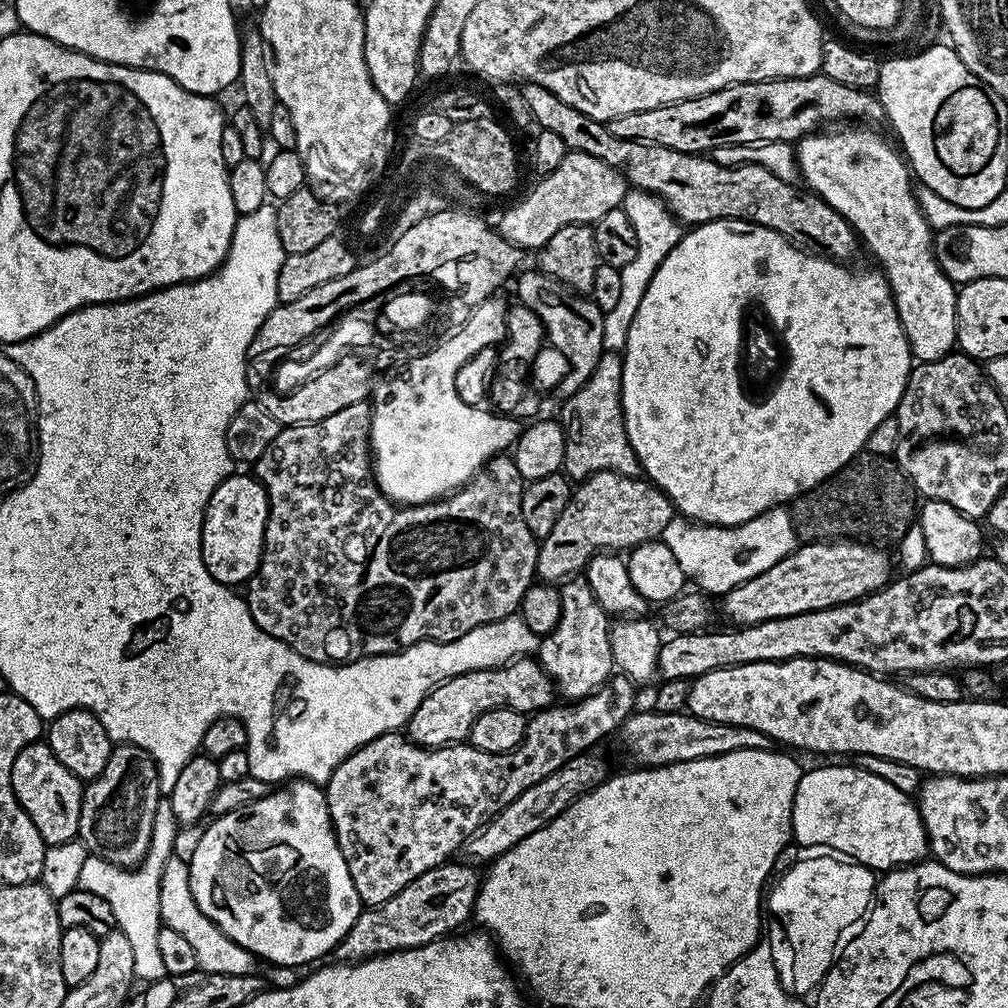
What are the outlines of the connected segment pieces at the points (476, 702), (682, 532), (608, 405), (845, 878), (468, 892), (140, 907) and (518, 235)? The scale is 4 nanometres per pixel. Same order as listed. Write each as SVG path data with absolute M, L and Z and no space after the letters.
M517 658L499 668L470 670L437 684L408 719L406 735L424 748L444 748L448 744L467 741L476 719L490 710L513 708L525 714L535 714L552 707L553 703L554 681L539 659Z
M777 506L761 512L750 522L721 528L718 524L698 524L687 518L674 518L666 526L662 543L678 558L685 577L692 580L705 594L723 594L742 582L770 570L797 547L796 531L792 529L792 513L787 507Z
M606 350L598 358L598 366L594 366L594 374L590 374L590 378L574 395L563 401L564 409L561 410L560 416L558 415L558 420L564 425L564 467L562 472L569 481L587 480L596 472L617 472L623 476L641 475L640 459L634 454L624 425L624 411L622 410L623 369L623 359L617 353Z
M808 854L805 860L790 865L776 885L771 885L772 893L770 888L766 896L767 911L772 911L772 921L766 924L766 947L772 951L776 978L789 996L804 998L820 987L824 975L838 959L842 941L867 917L877 883L877 873L854 859L840 854Z
M456 863L426 870L426 874L418 874L410 886L398 890L390 902L382 902L377 908L365 907L354 926L337 942L335 959L341 964L357 964L375 956L426 946L459 933L465 927L463 924L473 919L482 876L472 869L475 867L471 863Z
M88 859L82 865L79 887L90 894L98 894L98 898L106 898L110 902L110 910L116 919L115 927L130 938L130 947L134 950L134 970L136 980L153 982L165 979L159 949L159 932L162 927L160 907L158 906L159 875L132 876L136 874L116 874L120 876L92 876L93 861Z
M569 151L558 162L553 172L541 175L540 181L528 192L525 200L517 202L500 216L498 231L505 240L521 250L539 250L562 226L571 224L595 224L602 214L621 207L630 185L619 168L612 168L602 158L594 158L585 152Z

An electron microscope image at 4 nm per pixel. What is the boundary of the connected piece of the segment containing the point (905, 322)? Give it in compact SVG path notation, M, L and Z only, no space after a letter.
M844 126L841 132L828 132L832 130L820 130L815 134L809 134L799 141L798 160L800 156L800 172L804 175L804 180L809 189L815 192L816 195L821 196L830 206L834 206L834 210L838 210L838 214L842 214L851 222L852 227L856 229L857 237L869 248L870 251L876 252L878 259L884 263L882 267L883 275L888 281L888 286L892 290L892 297L896 303L898 310L898 318L904 327L904 338L908 341L908 346L912 350L912 355L917 361L923 362L925 360L937 360L943 356L948 355L957 347L956 343L956 294L958 291L957 285L953 284L952 279L944 273L940 268L940 261L934 255L934 229L926 222L926 218L920 213L920 204L916 200L916 192L913 177L910 175L909 165L906 163L905 157L901 155L895 147L891 148L882 137L876 132L871 132L871 127L868 126Z

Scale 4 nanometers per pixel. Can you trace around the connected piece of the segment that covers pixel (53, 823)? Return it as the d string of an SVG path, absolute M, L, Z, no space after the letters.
M47 742L26 746L18 758L14 758L12 789L30 822L38 826L38 834L42 834L45 845L70 843L77 839L85 785L77 776L70 774L58 758L54 758L54 750L50 750Z

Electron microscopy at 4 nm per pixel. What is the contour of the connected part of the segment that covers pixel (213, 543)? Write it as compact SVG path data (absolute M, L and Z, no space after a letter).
M255 475L226 477L210 494L202 522L202 562L220 584L247 585L256 573L264 553L264 535L268 521L268 495Z

